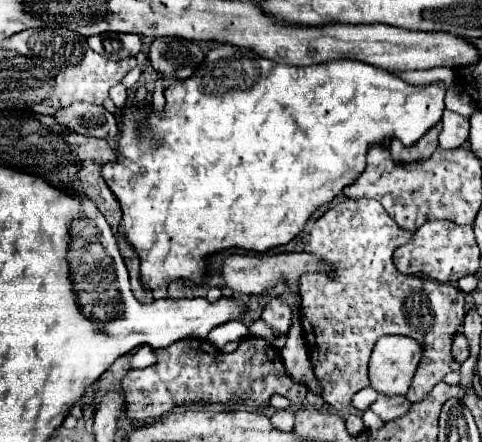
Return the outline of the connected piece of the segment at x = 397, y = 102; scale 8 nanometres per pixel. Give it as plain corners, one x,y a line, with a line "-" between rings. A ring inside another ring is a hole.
220,45
218,49
212,49
204,63
196,69
196,75
184,79
184,81
174,81
164,89
164,111
156,113
152,109
150,101
140,101
136,99
136,87
128,89
128,99
124,107
118,109
118,121
120,121
120,139
116,141
116,161
106,163
102,167
104,181
108,183
110,191
114,193
120,209
122,209
122,221
118,225
120,235
128,241
128,245
136,251
140,259
140,279
146,289
152,291
154,299
166,299
168,297
168,285
172,281
184,279
192,281
196,285
206,283
208,279
208,257
212,253
220,253
224,249
248,249
254,253
264,253
270,247
286,245
290,243
296,235
302,233
306,221
318,211
320,205
330,203
348,183
352,183
360,171
364,169
364,159
370,143
382,143
386,137
396,137
400,139
406,147
416,143
428,129
432,129
444,113
444,95
446,95
446,85
444,83
432,83
426,87
412,87
404,83
402,79
394,77
392,73
360,63
360,61
350,61
350,59
338,59
338,61
328,61
320,65
308,65
308,67
294,67
294,65
282,65
270,59
264,59
256,55
250,49
234,47
234,45

